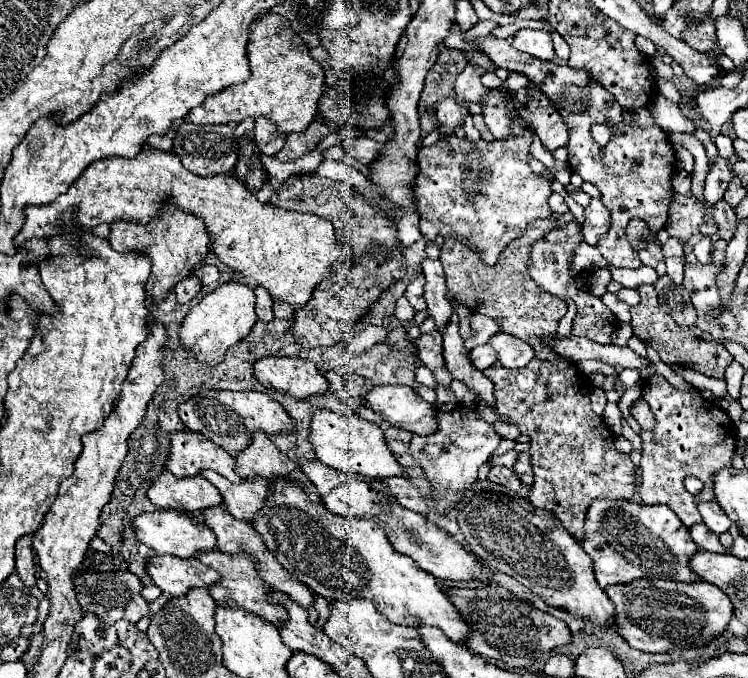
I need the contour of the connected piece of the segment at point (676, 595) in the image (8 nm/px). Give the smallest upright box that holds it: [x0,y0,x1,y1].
[606,580,732,652]

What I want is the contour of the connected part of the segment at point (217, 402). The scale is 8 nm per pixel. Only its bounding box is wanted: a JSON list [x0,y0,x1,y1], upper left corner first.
[178,390,292,456]

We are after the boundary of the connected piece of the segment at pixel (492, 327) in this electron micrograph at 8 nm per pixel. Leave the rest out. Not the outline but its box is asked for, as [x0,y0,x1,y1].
[464,314,500,350]

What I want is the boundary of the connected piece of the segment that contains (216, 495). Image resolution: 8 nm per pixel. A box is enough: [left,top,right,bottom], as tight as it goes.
[146,470,222,512]

